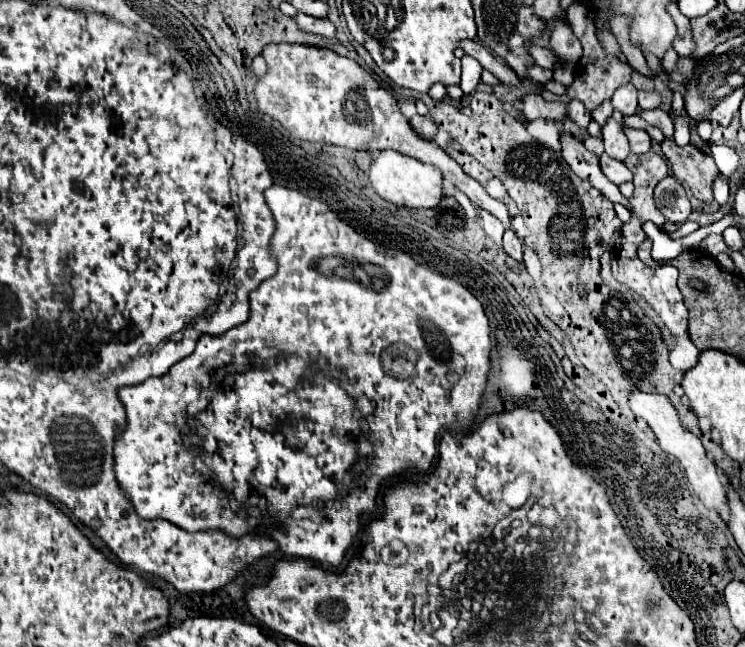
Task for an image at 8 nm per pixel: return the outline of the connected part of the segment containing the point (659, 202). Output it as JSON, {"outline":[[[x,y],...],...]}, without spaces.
{"outline":[[[674,176],[664,178],[656,186],[654,200],[656,200],[656,206],[660,208],[660,212],[670,222],[676,222],[676,224],[686,222],[690,212],[692,212],[692,206],[690,206],[690,200],[686,196],[686,190],[684,190],[684,186]]]}

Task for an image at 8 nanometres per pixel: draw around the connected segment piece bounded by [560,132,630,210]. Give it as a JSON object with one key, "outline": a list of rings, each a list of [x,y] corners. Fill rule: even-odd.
{"outline":[[[560,134],[560,144],[562,144],[562,158],[568,162],[568,166],[572,168],[572,172],[576,176],[580,176],[582,180],[588,180],[594,188],[598,188],[608,200],[624,204],[630,210],[630,202],[628,198],[624,198],[618,190],[616,184],[612,184],[600,170],[598,164],[598,156],[592,154],[590,150],[586,150],[586,146],[582,142],[578,142],[572,134]]]}

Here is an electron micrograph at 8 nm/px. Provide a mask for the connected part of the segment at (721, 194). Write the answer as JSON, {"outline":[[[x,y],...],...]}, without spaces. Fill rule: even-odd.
{"outline":[[[718,174],[712,182],[712,194],[714,194],[714,200],[724,206],[728,202],[728,180],[724,174]]]}

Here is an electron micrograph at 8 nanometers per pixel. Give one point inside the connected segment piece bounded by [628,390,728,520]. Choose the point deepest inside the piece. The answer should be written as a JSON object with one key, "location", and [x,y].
{"location":[673,438]}

